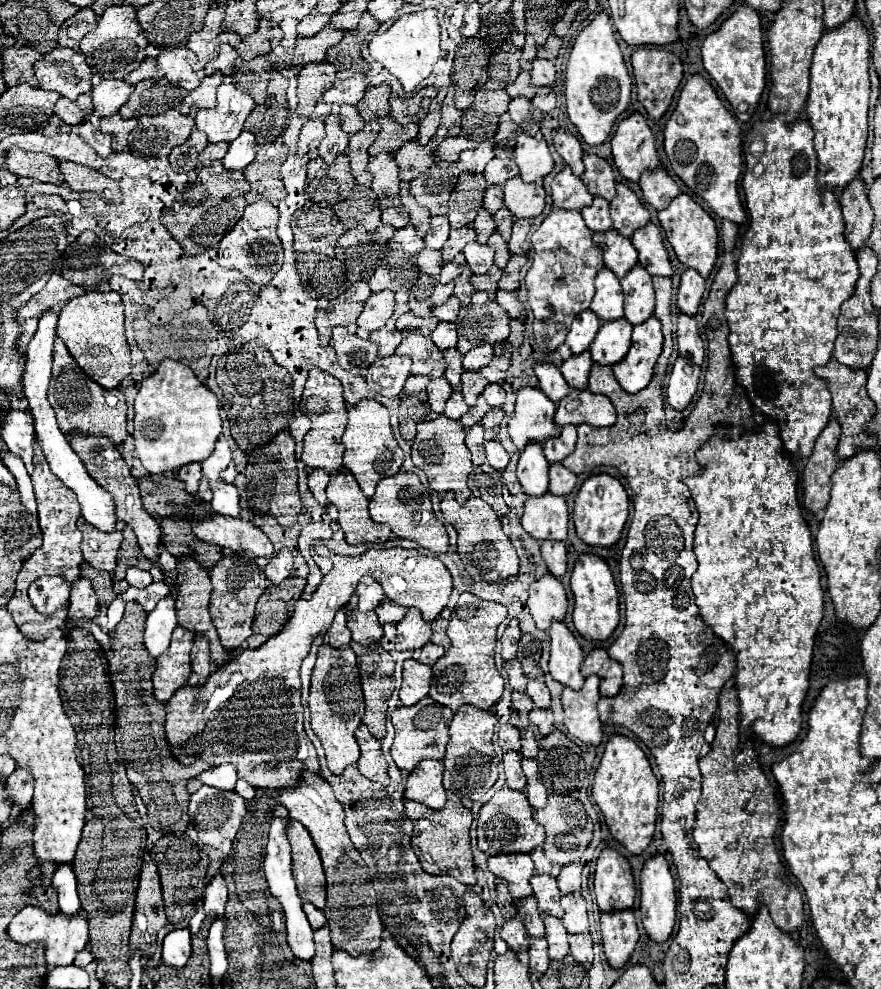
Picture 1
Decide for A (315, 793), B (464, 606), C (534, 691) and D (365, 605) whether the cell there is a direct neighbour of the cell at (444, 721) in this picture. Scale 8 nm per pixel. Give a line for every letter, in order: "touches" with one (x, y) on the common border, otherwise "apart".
A: apart
B: touches (441, 704)
C: apart
D: apart

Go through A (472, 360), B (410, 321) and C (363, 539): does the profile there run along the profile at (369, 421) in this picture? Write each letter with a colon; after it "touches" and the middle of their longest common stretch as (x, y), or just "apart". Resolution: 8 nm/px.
A: apart
B: apart
C: touches (356, 482)

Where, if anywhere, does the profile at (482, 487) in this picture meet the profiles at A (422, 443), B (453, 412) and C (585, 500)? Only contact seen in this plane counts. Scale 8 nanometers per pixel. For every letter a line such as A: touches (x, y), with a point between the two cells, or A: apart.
A: touches (467, 483)
B: apart
C: apart

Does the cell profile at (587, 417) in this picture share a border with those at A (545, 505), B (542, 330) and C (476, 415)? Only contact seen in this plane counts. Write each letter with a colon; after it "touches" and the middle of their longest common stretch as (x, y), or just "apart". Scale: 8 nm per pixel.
A: apart
B: apart
C: apart

